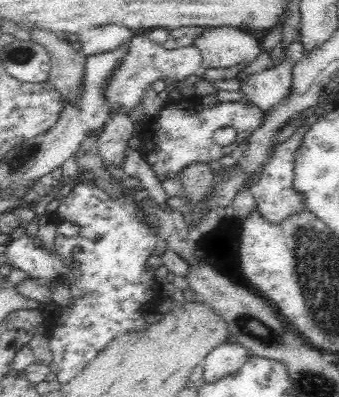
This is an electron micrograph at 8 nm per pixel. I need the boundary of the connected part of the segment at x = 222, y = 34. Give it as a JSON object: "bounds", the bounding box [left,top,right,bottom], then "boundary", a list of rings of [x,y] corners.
{"bounds":[195,26,260,70],"boundary":[[[231,26],[205,30],[195,41],[201,52],[204,70],[229,69],[248,66],[260,54],[259,42],[254,34]]]}

